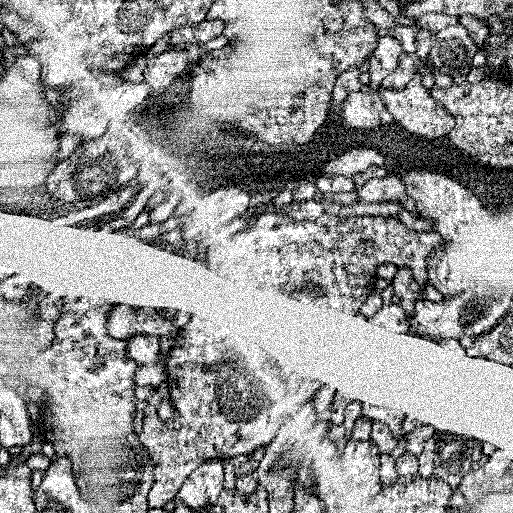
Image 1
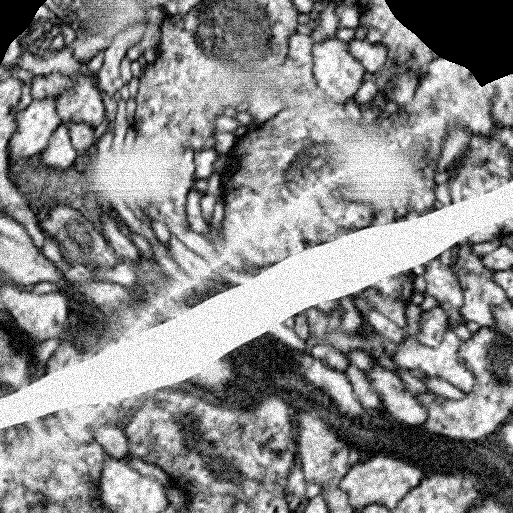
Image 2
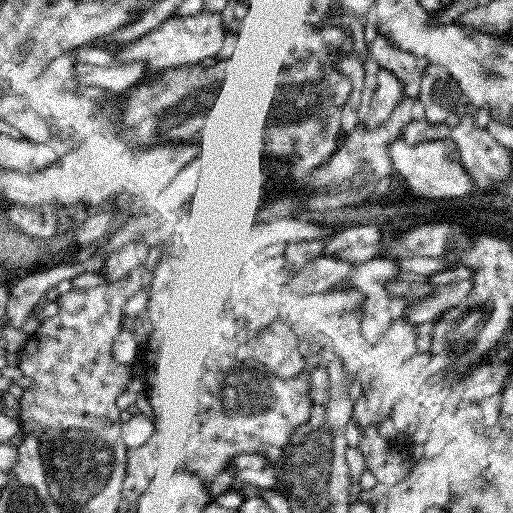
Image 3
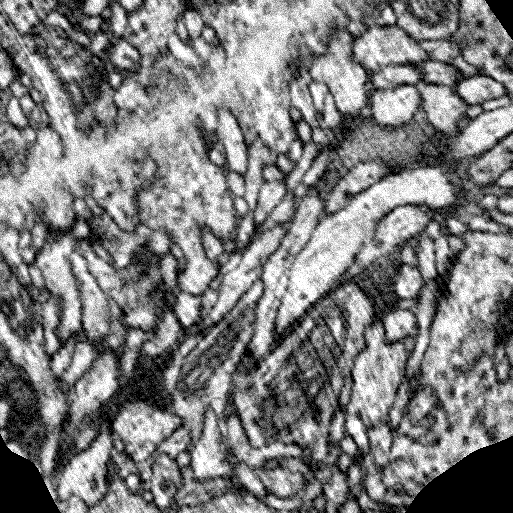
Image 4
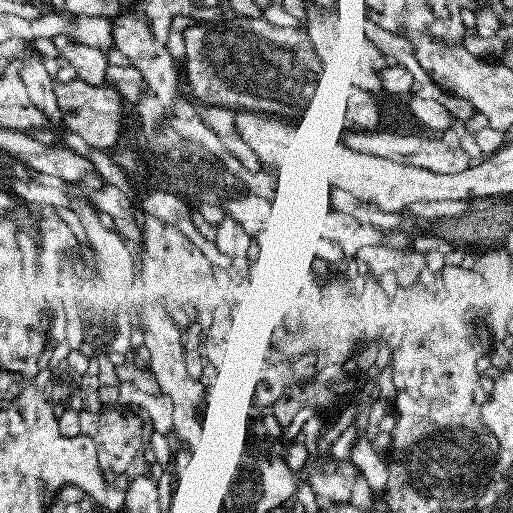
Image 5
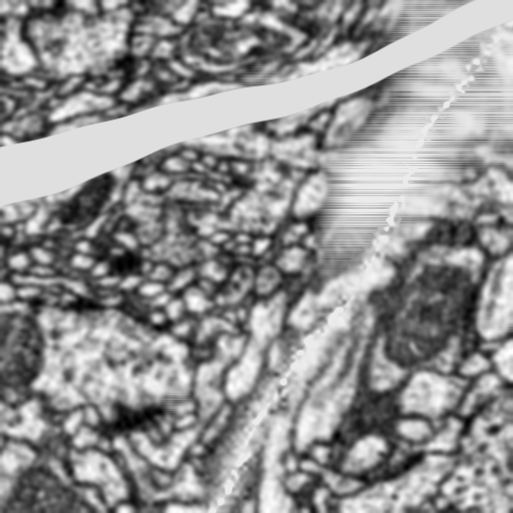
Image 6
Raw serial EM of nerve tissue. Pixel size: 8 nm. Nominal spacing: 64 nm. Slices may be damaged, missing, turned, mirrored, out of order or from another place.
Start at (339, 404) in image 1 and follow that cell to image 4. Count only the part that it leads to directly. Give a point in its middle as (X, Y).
(53, 261)

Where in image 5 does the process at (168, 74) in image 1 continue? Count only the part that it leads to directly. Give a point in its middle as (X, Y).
(435, 116)

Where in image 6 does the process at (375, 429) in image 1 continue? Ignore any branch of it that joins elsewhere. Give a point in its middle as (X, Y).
(140, 46)

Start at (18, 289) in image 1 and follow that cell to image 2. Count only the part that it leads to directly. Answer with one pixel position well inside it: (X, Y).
(80, 135)

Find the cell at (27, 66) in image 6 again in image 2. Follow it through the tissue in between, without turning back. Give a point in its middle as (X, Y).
(475, 113)

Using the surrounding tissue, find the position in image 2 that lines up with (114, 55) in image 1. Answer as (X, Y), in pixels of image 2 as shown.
(19, 355)

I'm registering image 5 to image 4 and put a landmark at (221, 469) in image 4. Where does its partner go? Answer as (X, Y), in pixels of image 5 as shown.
(143, 27)

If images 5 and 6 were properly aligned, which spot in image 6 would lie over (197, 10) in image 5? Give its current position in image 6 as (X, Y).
(494, 272)

